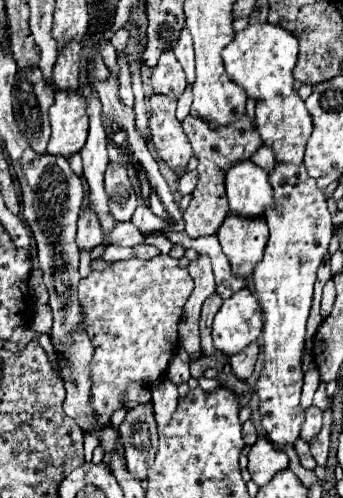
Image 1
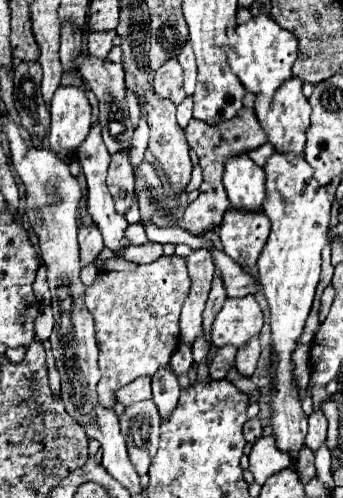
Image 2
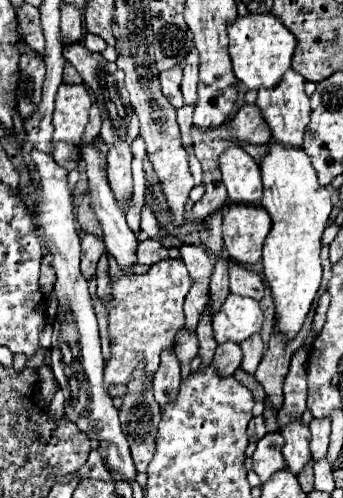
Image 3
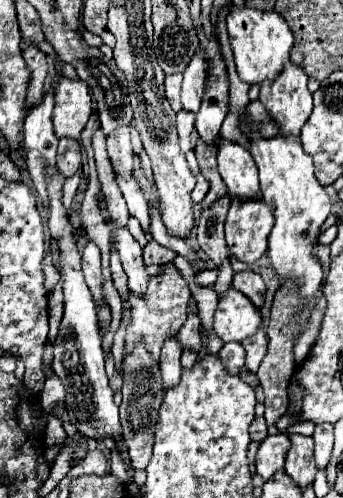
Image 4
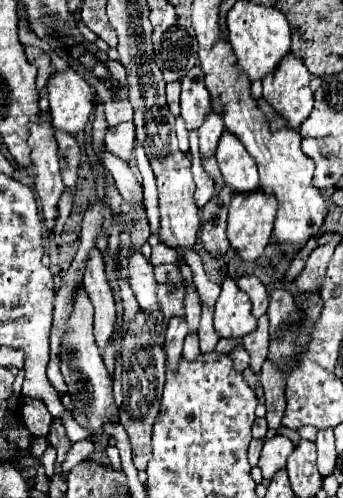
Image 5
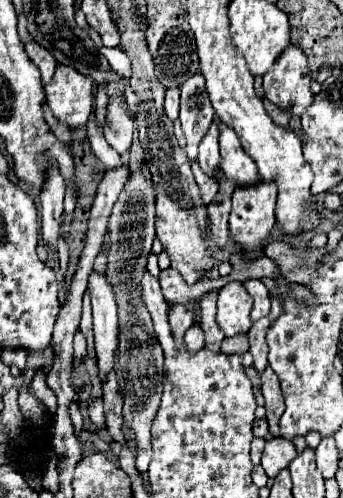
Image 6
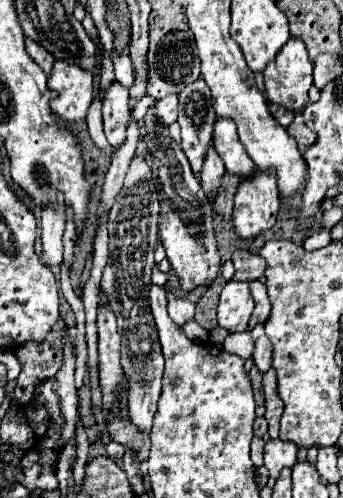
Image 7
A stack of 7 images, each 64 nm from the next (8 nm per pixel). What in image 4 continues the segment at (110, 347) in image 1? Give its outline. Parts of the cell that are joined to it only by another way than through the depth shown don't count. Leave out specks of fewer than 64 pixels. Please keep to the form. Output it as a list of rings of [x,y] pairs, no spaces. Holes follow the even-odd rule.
[[[166,264],[166,270],[160,276],[150,278],[150,286],[148,286],[144,300],[140,296],[130,294],[132,322],[126,330],[126,350],[130,350],[138,342],[144,342],[148,352],[152,354],[152,358],[158,358],[164,340],[168,336],[172,336],[172,332],[178,332],[182,328],[182,324],[186,322],[190,296],[192,296],[190,288],[174,264]]]

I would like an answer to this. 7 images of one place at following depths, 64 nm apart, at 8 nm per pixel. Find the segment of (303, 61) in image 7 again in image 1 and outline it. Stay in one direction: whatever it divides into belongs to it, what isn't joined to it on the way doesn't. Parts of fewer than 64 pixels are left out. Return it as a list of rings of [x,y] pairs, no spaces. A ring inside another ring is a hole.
[[[292,90],[290,94],[282,96],[282,99],[274,102],[272,100],[256,101],[255,123],[264,144],[268,148],[272,148],[276,162],[302,164],[306,142],[308,142],[308,136],[312,134],[312,118],[310,118],[310,112],[306,110],[304,100],[298,96],[296,90]]]

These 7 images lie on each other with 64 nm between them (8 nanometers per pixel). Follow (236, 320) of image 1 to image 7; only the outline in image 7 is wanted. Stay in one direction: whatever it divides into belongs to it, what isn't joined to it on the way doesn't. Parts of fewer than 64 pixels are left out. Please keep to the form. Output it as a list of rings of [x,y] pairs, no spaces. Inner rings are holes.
[[[230,280],[220,294],[218,324],[228,332],[246,332],[252,310],[254,310],[254,300],[248,284]]]

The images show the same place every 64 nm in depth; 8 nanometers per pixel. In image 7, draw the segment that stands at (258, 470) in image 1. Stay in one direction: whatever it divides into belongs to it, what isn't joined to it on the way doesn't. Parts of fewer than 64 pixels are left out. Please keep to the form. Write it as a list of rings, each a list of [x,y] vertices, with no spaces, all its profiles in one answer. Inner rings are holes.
[[[280,438],[266,442],[264,448],[264,466],[268,468],[272,478],[278,478],[282,468],[292,468],[296,464],[296,452],[298,446],[292,442],[284,442]]]

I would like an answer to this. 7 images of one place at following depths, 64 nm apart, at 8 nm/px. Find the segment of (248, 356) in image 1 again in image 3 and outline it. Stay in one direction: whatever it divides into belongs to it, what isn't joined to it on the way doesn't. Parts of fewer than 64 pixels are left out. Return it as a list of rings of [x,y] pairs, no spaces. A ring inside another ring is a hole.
[[[254,334],[250,336],[248,340],[244,340],[240,344],[242,352],[244,352],[244,358],[242,358],[242,368],[248,372],[248,374],[254,374],[260,360],[262,360],[262,352],[264,352],[264,344],[262,344],[262,338],[260,334]]]

